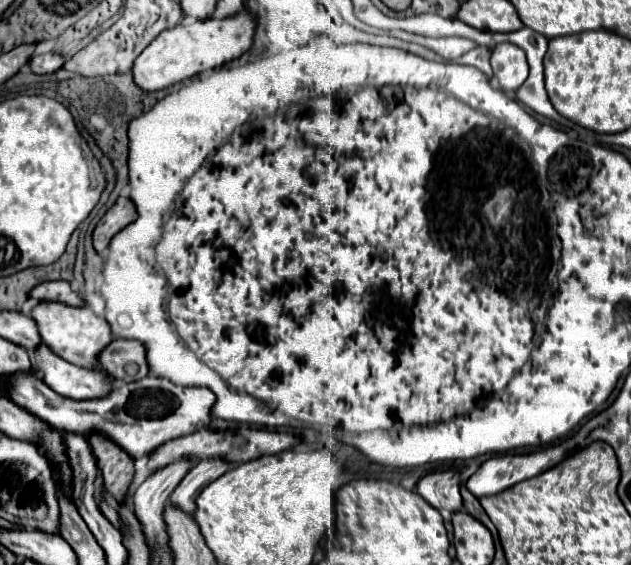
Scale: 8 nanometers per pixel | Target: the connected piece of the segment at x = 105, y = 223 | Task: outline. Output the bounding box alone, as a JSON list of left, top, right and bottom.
[92,197,136,253]

